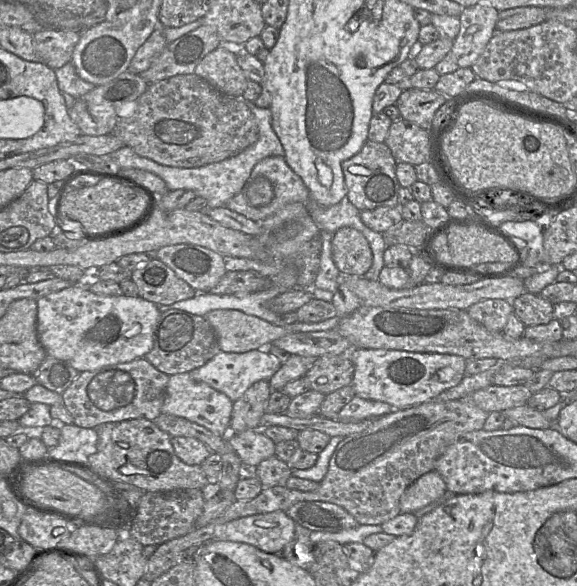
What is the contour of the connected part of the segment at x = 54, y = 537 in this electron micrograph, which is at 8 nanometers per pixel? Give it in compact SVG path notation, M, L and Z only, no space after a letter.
M27 509L18 528L21 539L38 550L61 548L61 542L72 533L72 526L55 515Z

